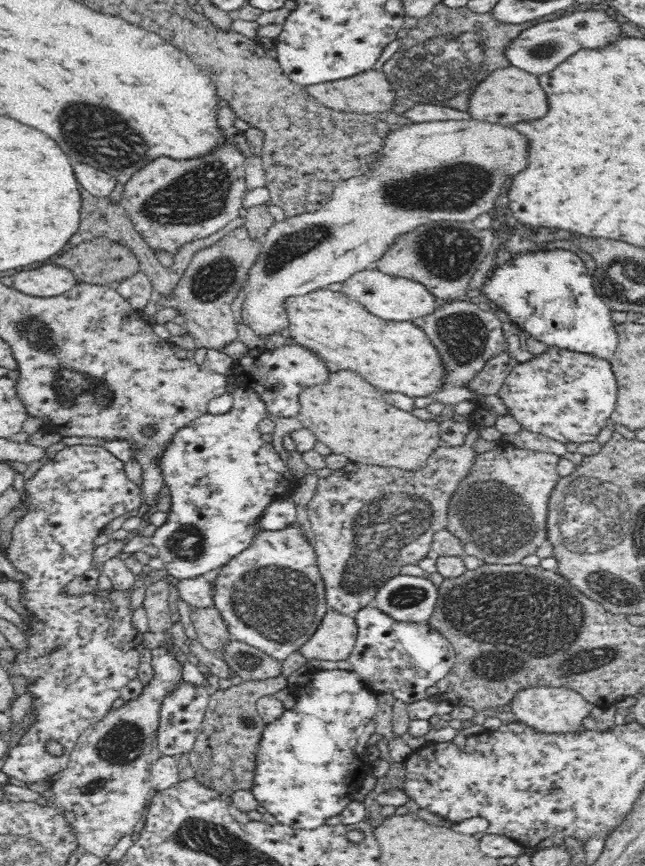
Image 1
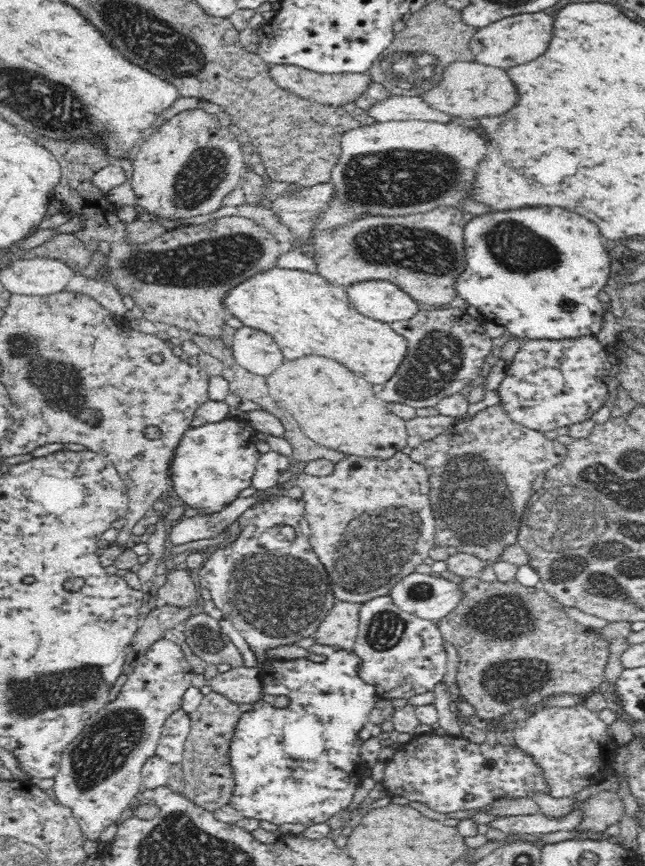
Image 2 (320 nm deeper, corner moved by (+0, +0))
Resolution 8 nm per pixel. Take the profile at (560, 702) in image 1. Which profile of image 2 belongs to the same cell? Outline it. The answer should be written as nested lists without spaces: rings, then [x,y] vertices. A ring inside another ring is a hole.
[[[584,704],[541,708],[516,722],[513,737],[515,746],[536,761],[550,795],[556,799],[572,797],[611,774],[618,747],[608,734],[607,724]]]

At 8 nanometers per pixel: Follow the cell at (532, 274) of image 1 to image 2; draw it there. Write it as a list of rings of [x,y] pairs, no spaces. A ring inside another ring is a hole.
[[[518,208],[518,210],[501,210],[483,215],[473,216],[473,218],[465,224],[464,240],[465,240],[465,257],[466,268],[464,273],[460,274],[456,282],[456,293],[460,299],[468,302],[470,306],[474,306],[476,310],[485,318],[488,323],[500,324],[505,330],[519,340],[572,340],[572,338],[580,338],[580,336],[597,336],[604,322],[604,314],[606,312],[603,304],[598,300],[598,294],[607,286],[610,276],[610,256],[606,239],[602,238],[602,234],[598,232],[596,224],[590,222],[588,218],[582,218],[576,212],[568,212],[564,208]]]

